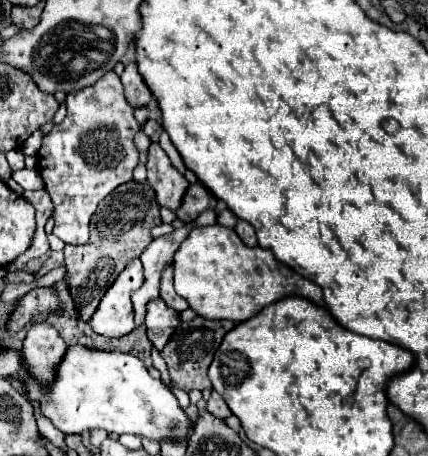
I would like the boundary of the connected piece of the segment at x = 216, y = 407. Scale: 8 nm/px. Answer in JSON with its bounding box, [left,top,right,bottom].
[207,390,231,420]

